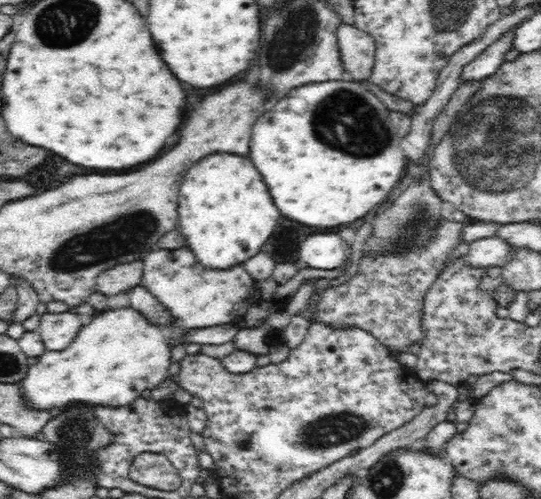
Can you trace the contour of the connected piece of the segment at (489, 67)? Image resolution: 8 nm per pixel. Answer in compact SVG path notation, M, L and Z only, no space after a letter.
M516 25L512 29L508 29L504 36L492 42L482 54L476 56L470 64L466 64L462 70L461 86L462 83L482 82L486 77L496 73L496 70L501 64L504 64L506 52L512 50L512 42L514 42L514 30L518 28Z

